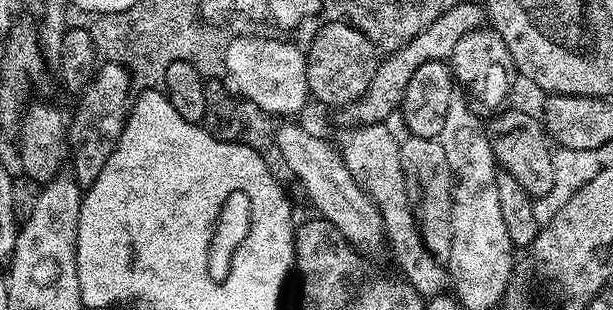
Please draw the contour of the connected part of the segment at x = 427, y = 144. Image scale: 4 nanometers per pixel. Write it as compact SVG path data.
M408 135L399 145L401 154L401 166L407 176L407 183L413 189L417 197L417 219L419 221L419 233L429 250L429 254L440 262L445 262L449 258L449 250L453 250L453 194L451 193L451 171L449 161L445 158L445 146L437 138L417 138Z

